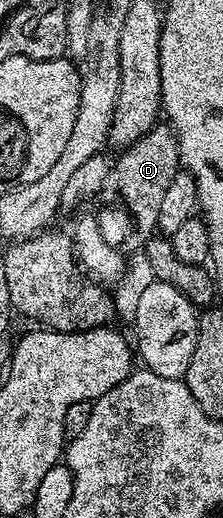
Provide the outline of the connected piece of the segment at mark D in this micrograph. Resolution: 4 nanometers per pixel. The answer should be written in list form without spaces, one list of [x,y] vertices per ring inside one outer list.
[[[169,126],[152,128],[142,140],[138,140],[132,148],[122,151],[118,156],[121,157],[112,161],[103,199],[111,207],[126,208],[133,215],[133,225],[122,230],[121,240],[127,247],[141,250],[158,231],[159,209],[163,197],[167,195],[167,186],[171,186],[171,178],[175,178],[182,167],[177,136]]]

